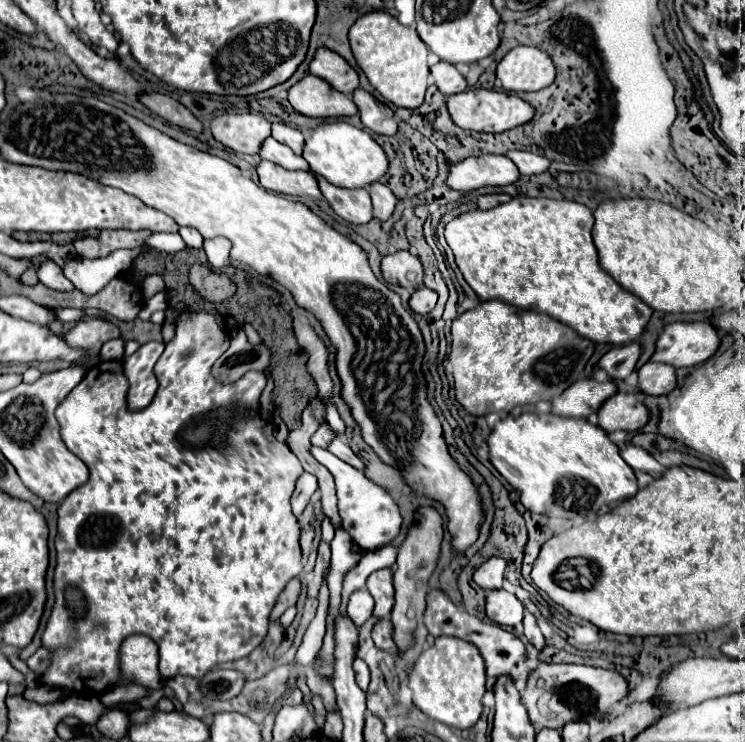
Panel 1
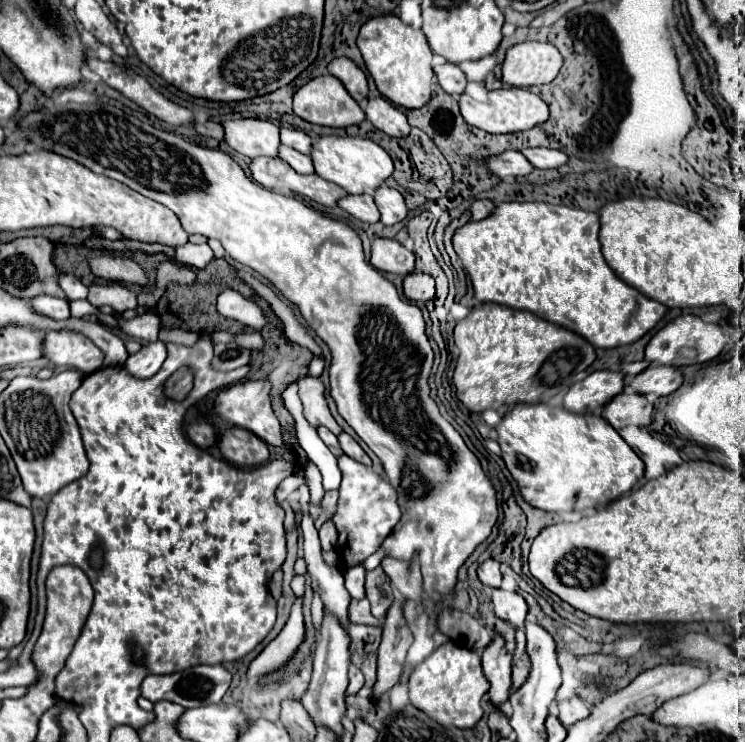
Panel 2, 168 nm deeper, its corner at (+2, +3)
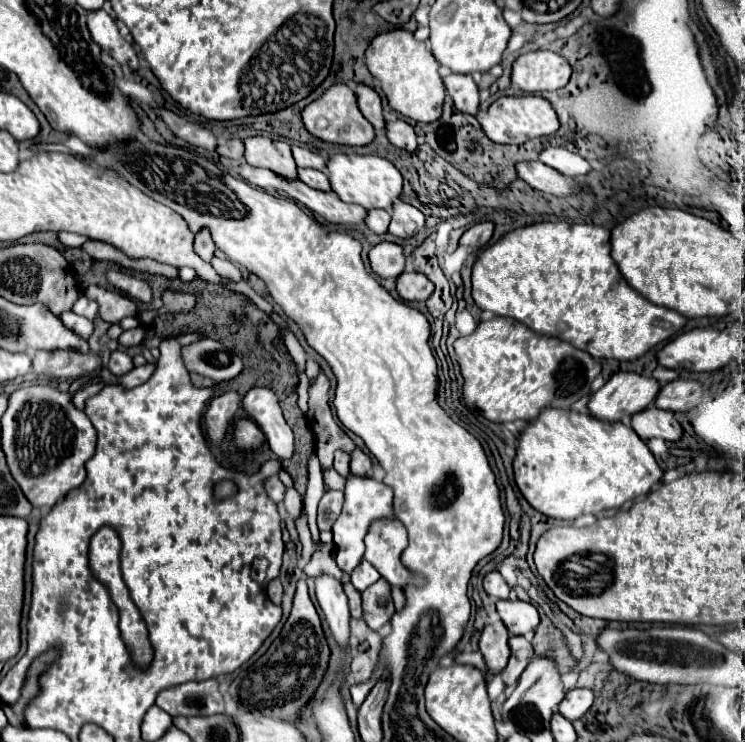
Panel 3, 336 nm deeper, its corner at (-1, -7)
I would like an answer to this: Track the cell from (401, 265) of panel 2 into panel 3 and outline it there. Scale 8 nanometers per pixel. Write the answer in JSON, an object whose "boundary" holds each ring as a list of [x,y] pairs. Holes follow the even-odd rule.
{"boundary":[[[379,242],[369,250],[369,264],[381,278],[397,278],[405,270],[403,250],[395,242]]]}

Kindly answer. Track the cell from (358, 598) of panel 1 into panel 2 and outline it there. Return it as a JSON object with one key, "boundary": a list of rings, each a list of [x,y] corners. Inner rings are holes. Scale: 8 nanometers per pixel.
{"boundary":[[[354,566],[354,568],[348,568],[344,572],[344,586],[346,586],[348,594],[354,600],[362,600],[366,596],[366,592],[364,592],[364,576],[366,576],[366,570],[362,566]]]}

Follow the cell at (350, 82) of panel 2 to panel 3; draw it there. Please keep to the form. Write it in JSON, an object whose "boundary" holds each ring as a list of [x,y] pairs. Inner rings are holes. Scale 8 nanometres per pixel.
{"boundary":[[[359,84],[355,94],[357,94],[359,108],[361,108],[363,116],[373,124],[377,134],[385,134],[385,120],[383,120],[383,108],[381,108],[379,94],[365,84]]]}

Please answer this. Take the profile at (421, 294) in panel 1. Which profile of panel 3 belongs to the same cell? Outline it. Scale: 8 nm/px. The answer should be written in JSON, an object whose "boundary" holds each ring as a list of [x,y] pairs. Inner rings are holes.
{"boundary":[[[403,272],[399,278],[397,278],[397,292],[403,300],[427,300],[431,294],[433,294],[435,286],[433,282],[425,276],[425,274],[419,274],[419,272]]]}

